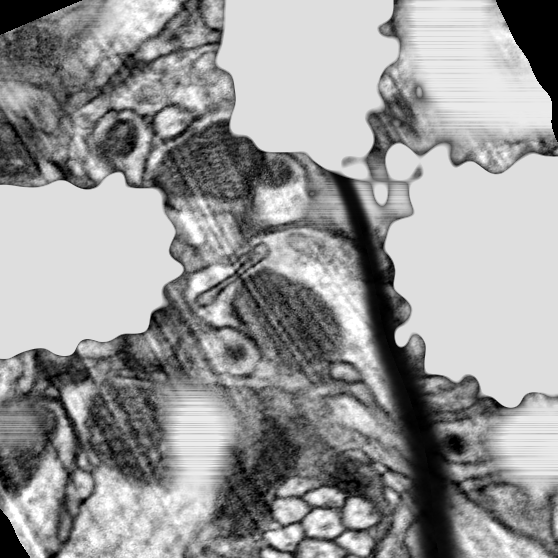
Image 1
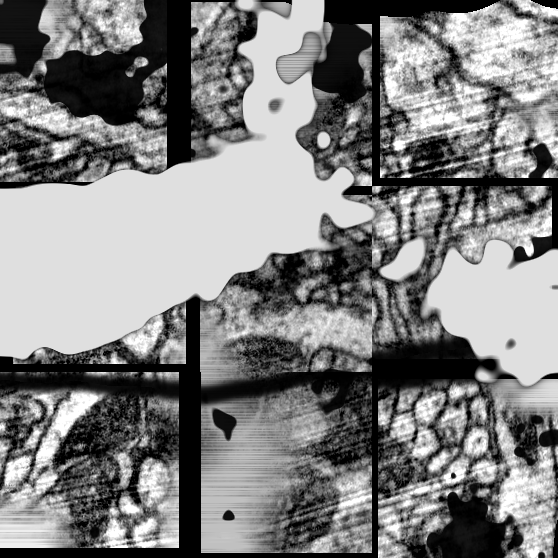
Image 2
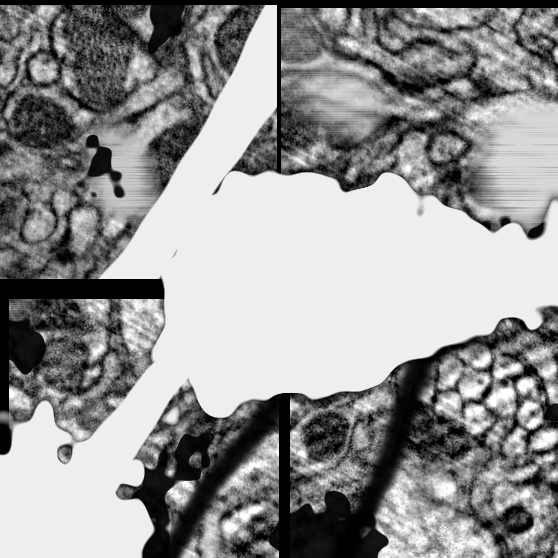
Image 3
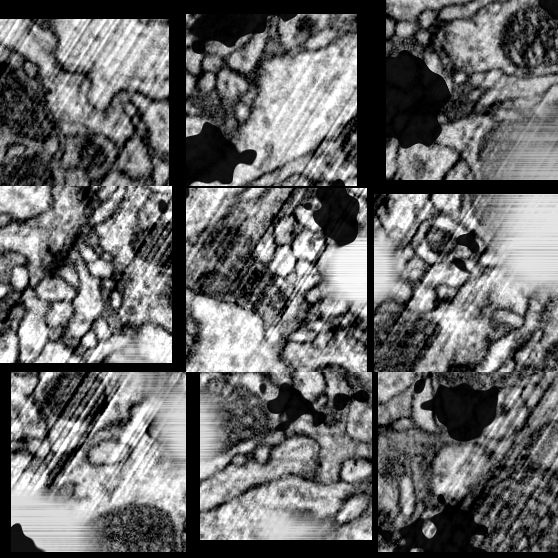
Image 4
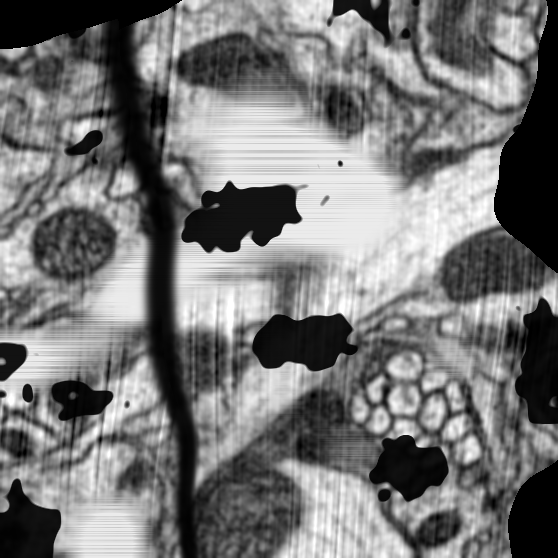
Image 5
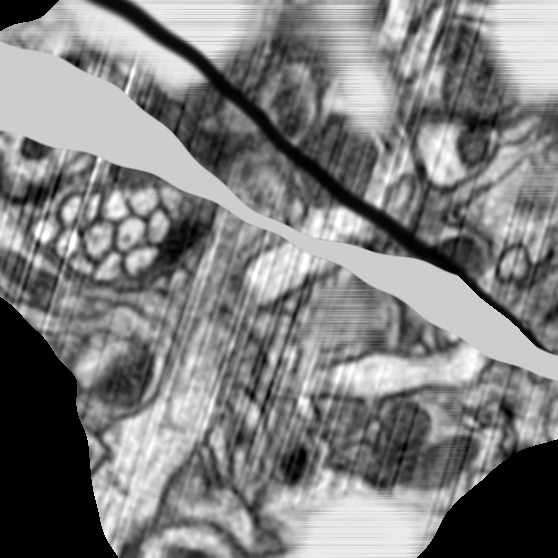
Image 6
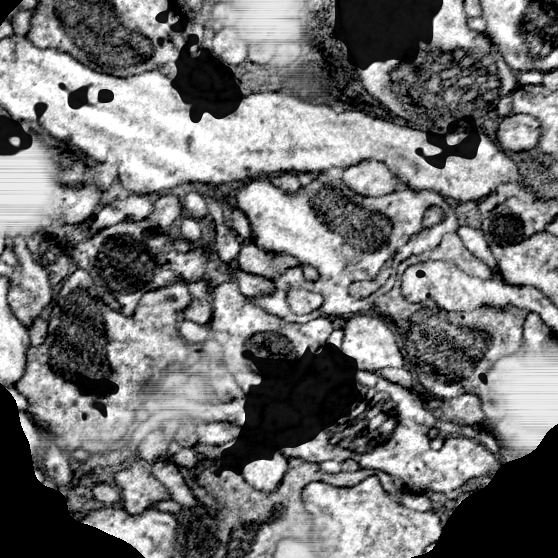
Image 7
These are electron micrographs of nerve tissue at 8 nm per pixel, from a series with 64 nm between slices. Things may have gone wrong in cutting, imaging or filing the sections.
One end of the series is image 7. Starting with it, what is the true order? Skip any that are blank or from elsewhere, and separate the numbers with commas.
7, 5, 4, 1, 6, 2, 3

